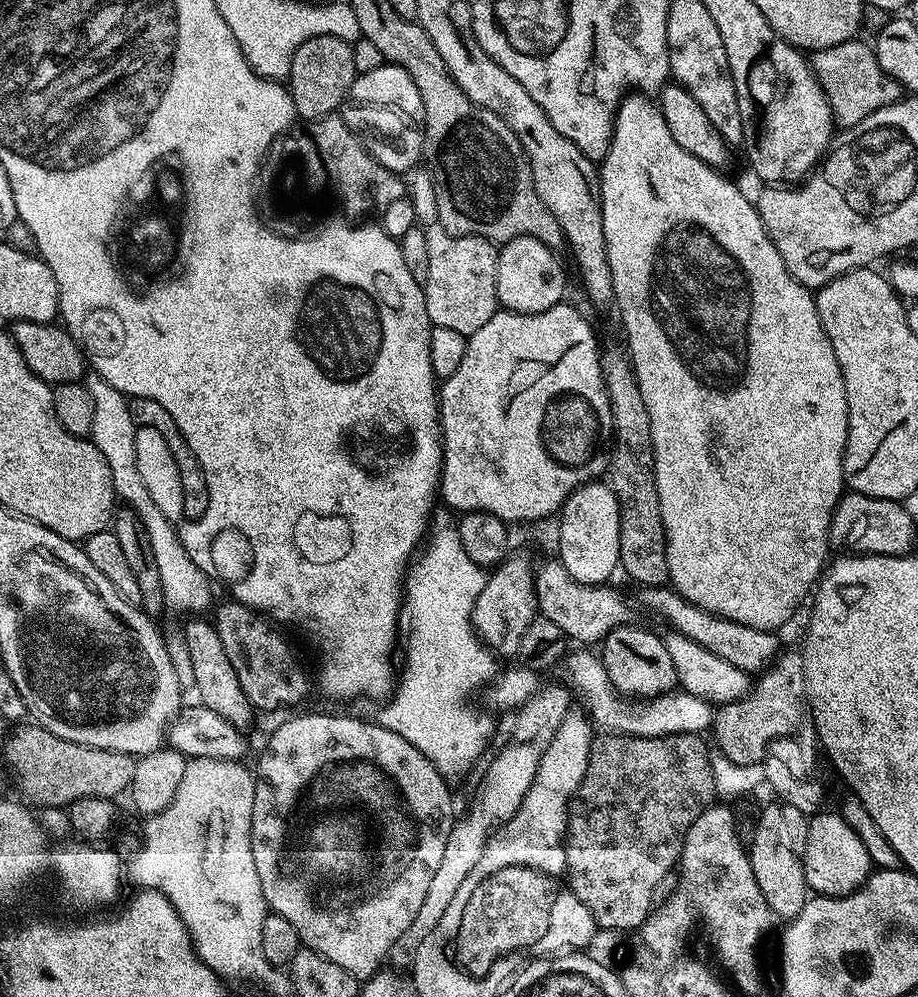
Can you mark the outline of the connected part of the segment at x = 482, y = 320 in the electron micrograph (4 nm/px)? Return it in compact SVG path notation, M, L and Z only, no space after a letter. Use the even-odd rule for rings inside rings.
M439 226L427 229L426 250L430 250L428 279L423 281L424 301L429 321L437 328L458 330L465 338L472 336L498 311L496 289L498 248L486 238L454 236Z

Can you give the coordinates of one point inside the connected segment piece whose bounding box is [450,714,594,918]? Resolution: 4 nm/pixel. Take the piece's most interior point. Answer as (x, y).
(537, 834)

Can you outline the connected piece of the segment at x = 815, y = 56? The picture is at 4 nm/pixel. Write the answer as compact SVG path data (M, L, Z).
M847 40L833 48L813 51L810 56L812 71L831 102L835 123L841 129L853 128L862 118L896 103L902 96L900 83L878 66L873 45L863 44L862 40Z

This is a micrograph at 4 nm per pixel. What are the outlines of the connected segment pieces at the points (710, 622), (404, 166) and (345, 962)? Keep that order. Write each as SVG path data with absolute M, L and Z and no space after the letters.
M640 586L635 590L636 604L646 615L653 616L656 620L665 620L672 632L710 650L710 654L718 654L718 658L726 658L726 662L730 662L730 666L738 666L738 670L749 674L763 673L771 668L772 661L781 651L782 645L775 631L767 632L733 620L723 620L721 616L690 602L671 586Z
M385 62L376 70L357 75L342 105L346 126L382 166L397 174L415 169L424 150L424 107L414 78L397 64Z
M306 712L302 716L292 716L284 720L268 736L264 753L254 767L254 810L250 826L250 842L254 850L254 870L258 870L258 882L262 882L262 894L269 909L275 915L286 918L298 930L301 941L318 954L330 958L337 966L342 966L358 981L366 981L385 967L394 942L414 922L414 914L426 899L426 889L442 866L442 854L452 833L452 826L458 819L458 811L452 805L452 792L444 781L445 773L435 768L415 746L406 742L389 728L378 722L359 720L356 716L331 716L328 712Z

